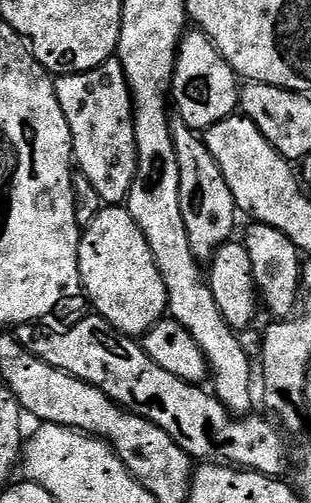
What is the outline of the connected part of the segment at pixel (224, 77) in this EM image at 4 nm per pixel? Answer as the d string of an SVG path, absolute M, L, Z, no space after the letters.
M199 31L185 32L178 53L170 86L170 97L178 116L195 131L203 131L233 116L240 104L241 86L236 85L238 75L230 63L226 63L226 59L217 53L216 46L208 40L208 36Z

